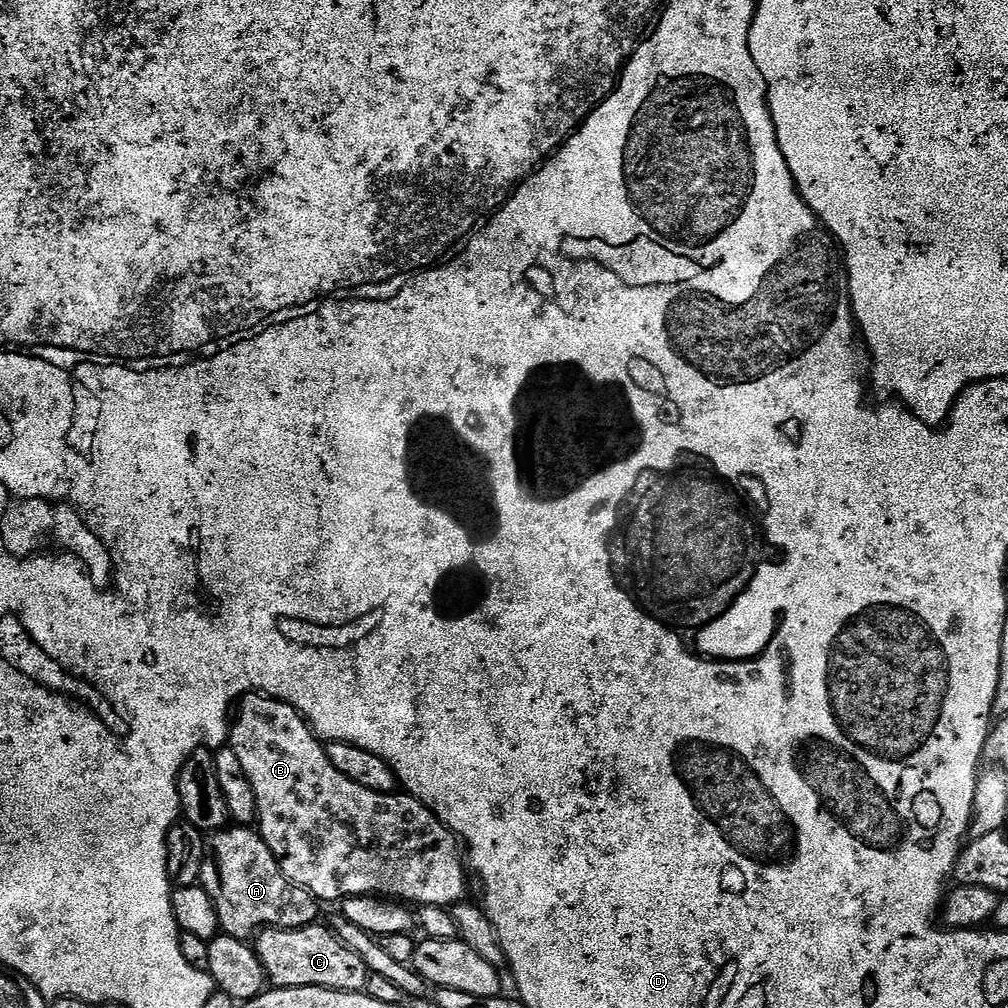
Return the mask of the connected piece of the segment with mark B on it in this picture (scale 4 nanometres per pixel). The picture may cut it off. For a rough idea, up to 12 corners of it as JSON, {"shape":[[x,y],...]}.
{"shape":[[245,695],[230,746],[260,836],[321,902],[467,897],[461,841],[366,790],[294,705]]}

